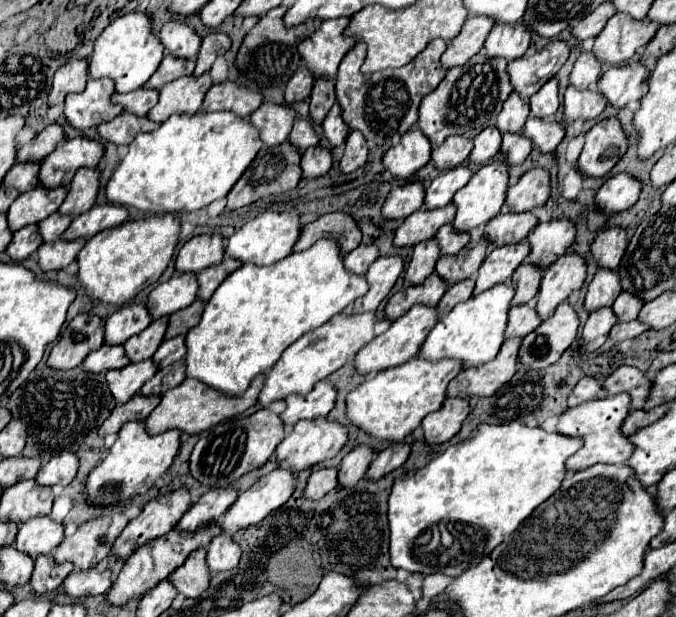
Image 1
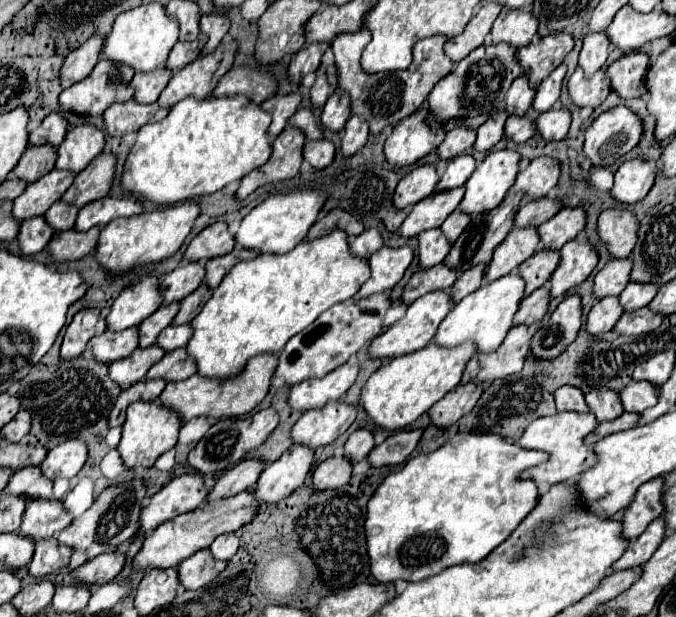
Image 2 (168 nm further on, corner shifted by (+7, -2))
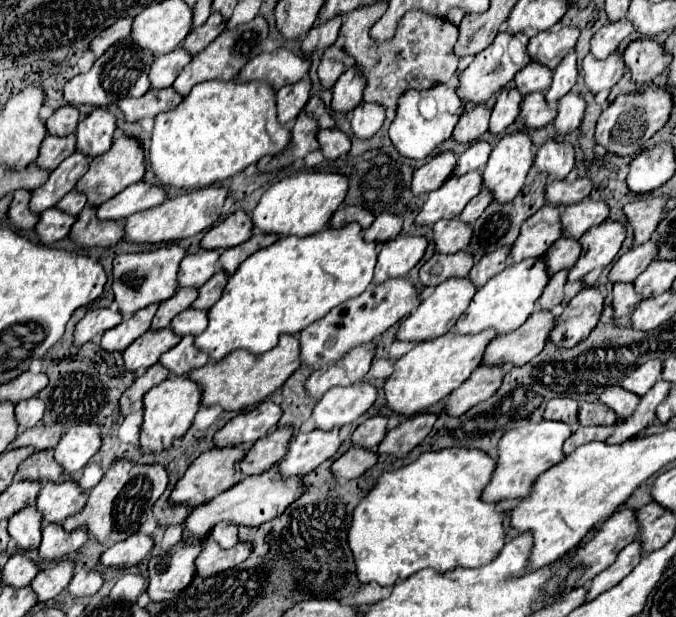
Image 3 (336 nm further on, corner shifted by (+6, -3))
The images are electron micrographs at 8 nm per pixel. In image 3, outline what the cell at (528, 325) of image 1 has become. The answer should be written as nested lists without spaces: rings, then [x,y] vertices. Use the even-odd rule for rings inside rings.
[[[560,270],[552,276],[552,280],[548,282],[544,294],[540,296],[538,304],[542,310],[552,310],[556,308],[558,304],[562,304],[562,298],[564,298],[564,284],[566,284],[566,278],[568,278],[568,270]]]

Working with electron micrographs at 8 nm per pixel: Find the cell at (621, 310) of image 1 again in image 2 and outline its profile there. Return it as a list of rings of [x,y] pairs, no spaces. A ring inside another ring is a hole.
[[[629,283],[623,293],[619,295],[619,303],[621,307],[629,313],[635,309],[645,307],[657,293],[657,285],[655,283]]]

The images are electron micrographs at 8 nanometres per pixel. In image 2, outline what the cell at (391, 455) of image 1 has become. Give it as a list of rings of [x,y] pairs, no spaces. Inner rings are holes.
[[[401,431],[401,433],[395,433],[391,437],[387,437],[381,445],[377,445],[367,461],[371,463],[371,467],[385,467],[385,465],[397,465],[397,463],[403,463],[411,451],[415,449],[419,437],[421,437],[423,431]]]

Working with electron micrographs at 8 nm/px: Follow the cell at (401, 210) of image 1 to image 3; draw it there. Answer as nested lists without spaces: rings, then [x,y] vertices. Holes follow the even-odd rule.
[[[450,150],[440,152],[438,156],[430,158],[424,166],[420,166],[414,172],[412,192],[416,196],[420,196],[420,194],[428,194],[428,192],[440,188],[452,176],[452,172],[456,168],[456,162],[458,162],[458,156]]]

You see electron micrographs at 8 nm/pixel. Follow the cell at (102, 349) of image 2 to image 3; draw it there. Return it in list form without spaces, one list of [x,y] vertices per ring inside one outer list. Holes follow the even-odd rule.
[[[150,304],[150,308],[142,308],[134,316],[124,318],[118,326],[114,326],[102,336],[100,346],[106,352],[124,352],[126,346],[130,346],[138,336],[142,336],[150,328],[156,310],[158,304]]]

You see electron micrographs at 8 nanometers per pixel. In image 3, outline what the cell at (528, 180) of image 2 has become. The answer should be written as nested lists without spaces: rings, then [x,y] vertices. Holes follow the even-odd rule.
[[[546,140],[534,158],[534,168],[538,172],[546,172],[550,178],[566,178],[574,168],[576,152],[574,144],[562,140]]]

